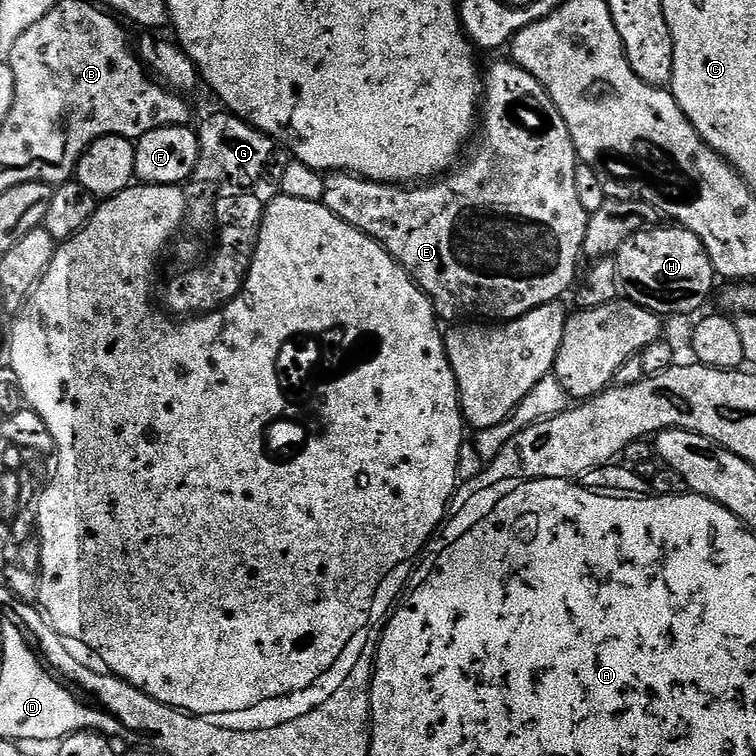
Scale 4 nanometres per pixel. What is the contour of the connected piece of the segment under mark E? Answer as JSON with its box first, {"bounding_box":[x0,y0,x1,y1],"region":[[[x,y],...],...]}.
{"bounding_box":[322,58,590,322],"region":[[[505,58],[501,64],[492,64],[488,68],[488,73],[486,71],[483,73],[482,127],[478,132],[478,140],[479,136],[480,149],[473,154],[469,164],[462,165],[463,163],[461,163],[459,167],[449,171],[443,178],[437,179],[435,182],[425,183],[423,186],[379,184],[377,180],[365,180],[362,176],[346,172],[333,172],[324,176],[322,203],[326,206],[326,210],[330,210],[330,214],[342,218],[342,222],[354,226],[354,230],[364,232],[371,240],[379,240],[386,251],[409,272],[412,281],[427,294],[429,300],[432,301],[433,308],[436,309],[437,317],[441,321],[464,322],[472,317],[483,318],[488,322],[517,320],[518,317],[525,316],[527,312],[538,306],[546,306],[550,302],[560,300],[563,297],[563,292],[568,287],[571,289],[578,280],[576,263],[582,260],[586,226],[590,214],[586,210],[582,210],[582,202],[578,202],[578,190],[575,189],[574,170],[578,163],[576,147],[570,138],[570,130],[566,126],[562,114],[554,106],[550,94],[541,86],[538,78],[534,78],[534,74],[530,74],[511,59]]]}

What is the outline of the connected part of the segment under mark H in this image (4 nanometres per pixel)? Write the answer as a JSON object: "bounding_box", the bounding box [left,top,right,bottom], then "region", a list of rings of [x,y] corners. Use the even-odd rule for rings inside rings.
{"bounding_box":[614,226,718,318],"region":[[[657,226],[650,229],[649,232],[634,234],[629,240],[622,242],[622,246],[616,251],[614,259],[623,295],[661,318],[688,316],[691,312],[696,311],[699,313],[701,311],[699,308],[707,302],[712,287],[718,283],[717,274],[712,269],[710,258],[706,254],[697,233],[679,226],[664,227]]]}

